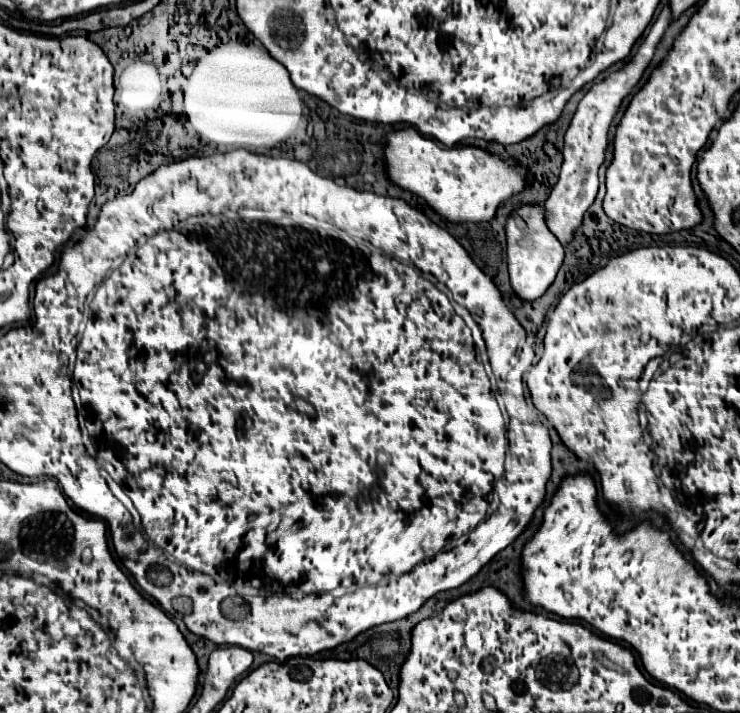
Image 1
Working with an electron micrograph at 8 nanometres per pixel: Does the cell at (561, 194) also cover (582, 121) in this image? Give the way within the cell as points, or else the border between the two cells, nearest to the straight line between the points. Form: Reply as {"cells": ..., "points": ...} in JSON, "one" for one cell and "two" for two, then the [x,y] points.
{"cells":"one","points":[[568,195],[584,164],[588,146]]}

